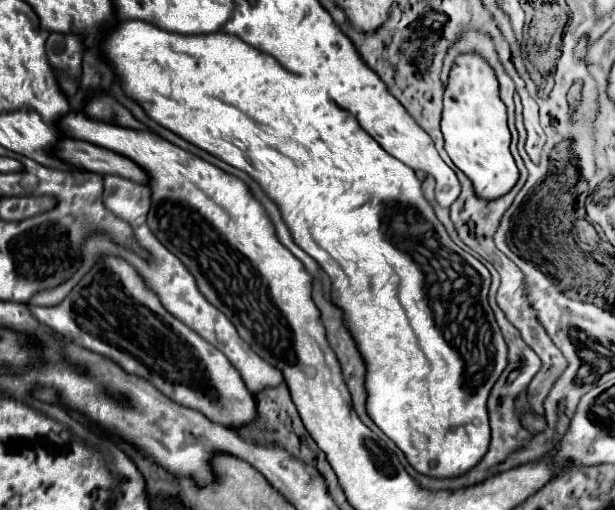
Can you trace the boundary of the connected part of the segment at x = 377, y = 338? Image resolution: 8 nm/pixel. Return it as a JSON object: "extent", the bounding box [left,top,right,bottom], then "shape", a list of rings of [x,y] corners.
{"extent":[103,21,507,479],"shape":[[[123,21],[117,23],[117,27],[109,31],[109,35],[105,35],[103,51],[109,63],[113,63],[113,69],[117,71],[117,77],[121,79],[127,95],[133,97],[151,119],[171,129],[179,137],[187,139],[189,143],[223,159],[225,163],[249,173],[263,187],[263,191],[279,205],[281,215],[293,235],[293,241],[307,255],[311,255],[331,277],[333,301],[337,303],[337,307],[345,311],[345,323],[353,331],[353,335],[357,335],[357,347],[367,363],[367,411],[375,425],[405,453],[409,465],[417,473],[423,473],[433,479],[453,479],[469,473],[485,457],[485,451],[489,449],[487,397],[493,383],[499,379],[501,371],[507,365],[507,345],[487,303],[487,291],[491,285],[489,271],[481,261],[477,261],[473,255],[469,255],[451,241],[443,223],[437,219],[433,207],[425,199],[421,181],[417,179],[415,171],[399,159],[393,159],[389,153],[385,153],[385,149],[377,145],[373,137],[361,129],[361,125],[349,111],[341,109],[337,103],[333,103],[333,99],[329,99],[327,89],[323,89],[315,77],[299,77],[295,73],[289,73],[273,57],[253,49],[235,35],[177,35],[157,29],[155,25],[145,21]]]}

